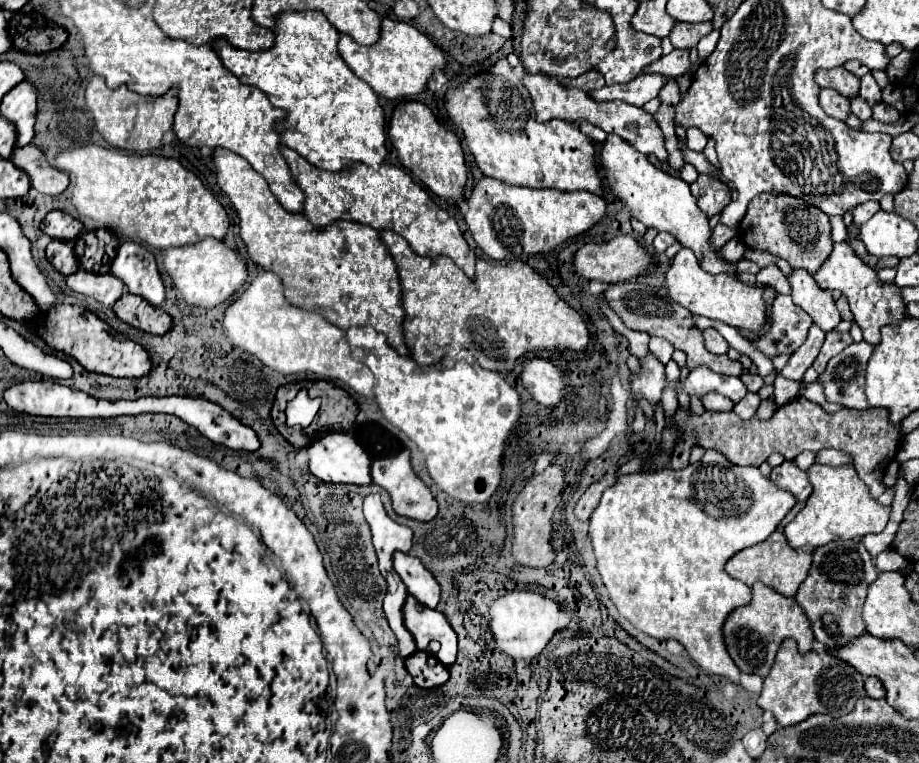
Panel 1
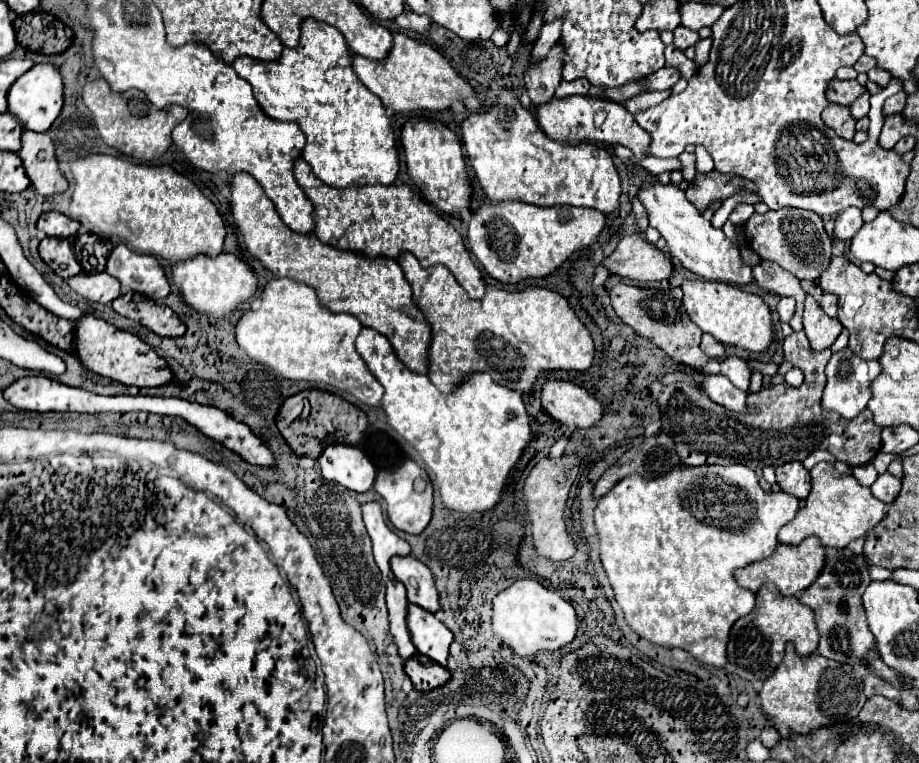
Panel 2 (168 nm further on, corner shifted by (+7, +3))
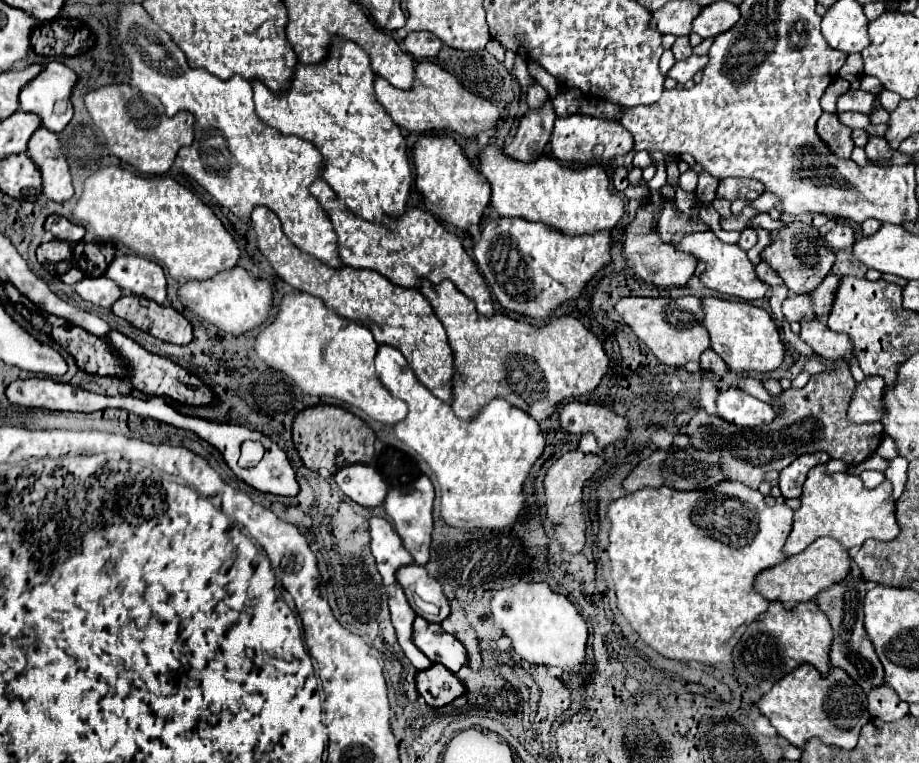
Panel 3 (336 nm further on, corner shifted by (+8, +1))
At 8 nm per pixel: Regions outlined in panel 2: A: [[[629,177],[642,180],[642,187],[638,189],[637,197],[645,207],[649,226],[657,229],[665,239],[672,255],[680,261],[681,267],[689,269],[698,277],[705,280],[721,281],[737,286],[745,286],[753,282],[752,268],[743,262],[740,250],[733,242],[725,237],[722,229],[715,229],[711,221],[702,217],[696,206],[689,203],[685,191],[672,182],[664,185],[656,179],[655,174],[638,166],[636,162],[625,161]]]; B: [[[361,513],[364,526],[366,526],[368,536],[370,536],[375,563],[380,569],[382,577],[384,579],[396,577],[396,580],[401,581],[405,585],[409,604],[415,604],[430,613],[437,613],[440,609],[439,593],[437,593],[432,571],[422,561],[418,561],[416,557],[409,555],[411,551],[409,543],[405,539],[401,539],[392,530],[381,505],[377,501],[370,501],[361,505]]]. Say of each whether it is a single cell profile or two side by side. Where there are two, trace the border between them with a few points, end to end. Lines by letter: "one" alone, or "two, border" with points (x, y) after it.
A: one
B: two, border (408, 554), (395, 554), (389, 559), (388, 564), (394, 576)

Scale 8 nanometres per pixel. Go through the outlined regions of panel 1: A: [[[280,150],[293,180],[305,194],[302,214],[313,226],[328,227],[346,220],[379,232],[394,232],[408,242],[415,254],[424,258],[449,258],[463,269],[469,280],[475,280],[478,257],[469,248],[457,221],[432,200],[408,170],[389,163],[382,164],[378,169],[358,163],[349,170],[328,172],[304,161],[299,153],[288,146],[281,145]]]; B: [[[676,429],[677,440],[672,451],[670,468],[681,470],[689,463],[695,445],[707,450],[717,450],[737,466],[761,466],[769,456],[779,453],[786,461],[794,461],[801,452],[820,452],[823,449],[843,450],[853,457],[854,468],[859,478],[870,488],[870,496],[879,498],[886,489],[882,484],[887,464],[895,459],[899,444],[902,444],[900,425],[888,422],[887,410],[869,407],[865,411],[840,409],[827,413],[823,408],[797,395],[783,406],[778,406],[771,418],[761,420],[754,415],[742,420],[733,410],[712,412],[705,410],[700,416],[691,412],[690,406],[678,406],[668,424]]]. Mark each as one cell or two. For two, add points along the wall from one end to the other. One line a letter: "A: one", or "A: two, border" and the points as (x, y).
A: one
B: one

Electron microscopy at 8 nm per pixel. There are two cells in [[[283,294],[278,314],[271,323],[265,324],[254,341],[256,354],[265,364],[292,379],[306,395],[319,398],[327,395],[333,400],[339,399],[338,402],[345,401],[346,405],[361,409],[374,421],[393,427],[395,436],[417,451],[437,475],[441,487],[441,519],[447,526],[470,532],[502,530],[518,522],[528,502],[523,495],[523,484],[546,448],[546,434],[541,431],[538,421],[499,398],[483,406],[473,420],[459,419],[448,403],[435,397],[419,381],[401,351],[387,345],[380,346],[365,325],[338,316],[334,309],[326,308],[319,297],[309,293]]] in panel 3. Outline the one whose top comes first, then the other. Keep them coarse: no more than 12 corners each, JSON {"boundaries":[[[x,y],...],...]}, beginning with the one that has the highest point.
{"boundaries":[[[283,294],[257,356],[306,395],[390,427],[406,403],[377,376],[371,330]],[[381,345],[393,430],[437,475],[441,519],[515,525],[546,448],[499,398],[464,421]]]}

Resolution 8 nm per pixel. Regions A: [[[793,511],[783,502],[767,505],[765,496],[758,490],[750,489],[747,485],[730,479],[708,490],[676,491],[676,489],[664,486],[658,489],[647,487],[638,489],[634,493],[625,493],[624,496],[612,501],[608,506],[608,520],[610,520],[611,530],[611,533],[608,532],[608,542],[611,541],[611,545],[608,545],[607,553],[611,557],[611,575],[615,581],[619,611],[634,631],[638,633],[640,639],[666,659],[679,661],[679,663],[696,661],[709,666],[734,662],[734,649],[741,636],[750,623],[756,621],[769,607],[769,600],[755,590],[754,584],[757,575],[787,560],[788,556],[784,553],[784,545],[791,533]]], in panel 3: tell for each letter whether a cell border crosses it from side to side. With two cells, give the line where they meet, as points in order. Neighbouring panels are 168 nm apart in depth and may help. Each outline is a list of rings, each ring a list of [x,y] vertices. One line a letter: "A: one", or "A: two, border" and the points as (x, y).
A: one

